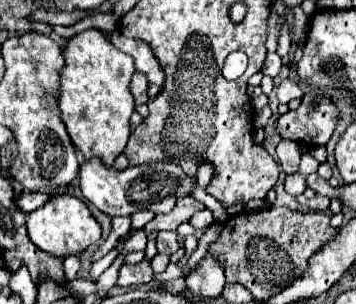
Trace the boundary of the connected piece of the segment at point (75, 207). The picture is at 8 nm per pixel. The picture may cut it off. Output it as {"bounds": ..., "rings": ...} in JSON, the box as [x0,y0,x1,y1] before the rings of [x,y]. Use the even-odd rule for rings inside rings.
{"bounds":[28,195,100,259],"rings":[[[54,195],[28,215],[28,235],[36,247],[64,259],[68,255],[78,255],[88,245],[94,245],[100,239],[100,223],[94,219],[82,199],[72,195]]]}

